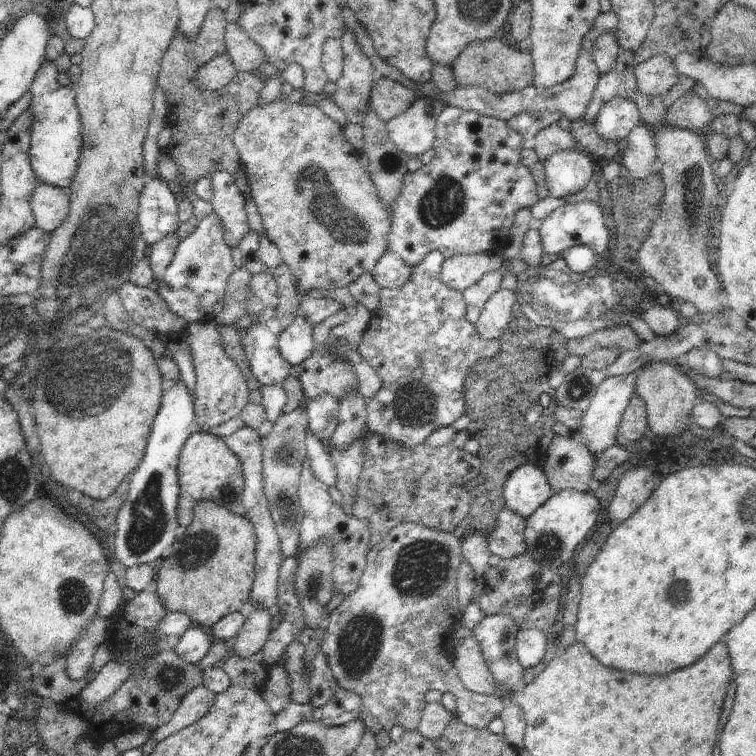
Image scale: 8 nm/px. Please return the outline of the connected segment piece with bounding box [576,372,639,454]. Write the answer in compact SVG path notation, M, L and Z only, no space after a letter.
M638 373L608 377L592 397L590 406L583 411L582 426L576 437L587 444L594 453L605 451L617 442L617 432L623 419L623 414L629 405L630 399L636 394L635 388Z

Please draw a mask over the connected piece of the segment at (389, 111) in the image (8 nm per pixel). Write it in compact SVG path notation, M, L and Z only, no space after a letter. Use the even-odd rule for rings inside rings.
M376 77L370 89L369 106L387 123L418 98L418 91L406 88L388 77Z

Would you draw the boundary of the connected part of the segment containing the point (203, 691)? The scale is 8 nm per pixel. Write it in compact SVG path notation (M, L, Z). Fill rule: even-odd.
M202 684L198 685L182 699L172 718L164 726L158 727L158 730L152 732L151 738L155 738L156 742L162 742L172 733L177 733L180 729L196 722L208 712L215 696L213 692L208 690L208 687Z

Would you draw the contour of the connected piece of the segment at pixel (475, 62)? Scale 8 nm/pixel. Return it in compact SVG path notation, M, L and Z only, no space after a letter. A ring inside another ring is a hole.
M500 35L471 42L450 67L458 87L484 88L497 95L513 93L532 85L535 75L532 55L518 51L517 46L502 44Z

